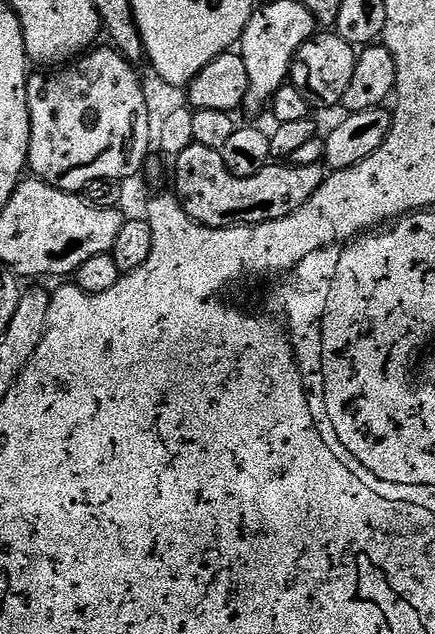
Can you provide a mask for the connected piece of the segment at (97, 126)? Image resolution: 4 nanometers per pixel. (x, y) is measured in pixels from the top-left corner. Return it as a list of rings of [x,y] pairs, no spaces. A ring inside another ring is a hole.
[[[93,48],[84,56],[78,57],[72,64],[62,65],[60,68],[50,69],[45,74],[34,73],[28,79],[25,95],[29,105],[29,160],[28,169],[33,170],[34,179],[46,182],[49,186],[54,186],[56,190],[68,190],[70,192],[84,191],[84,186],[89,186],[92,182],[113,182],[116,178],[128,180],[140,173],[145,162],[145,157],[151,153],[151,146],[145,142],[145,115],[148,114],[147,103],[144,100],[144,88],[142,86],[142,75],[133,71],[133,66],[121,54],[116,54],[113,50],[97,50]]]

